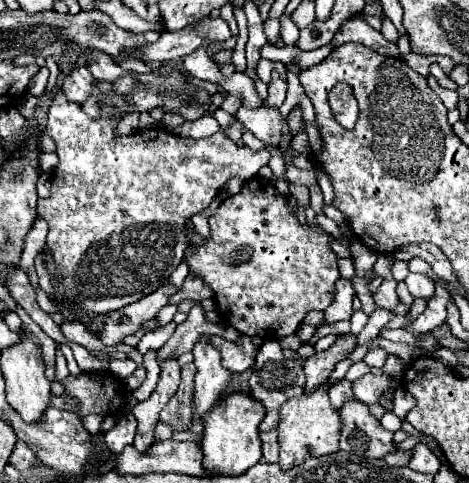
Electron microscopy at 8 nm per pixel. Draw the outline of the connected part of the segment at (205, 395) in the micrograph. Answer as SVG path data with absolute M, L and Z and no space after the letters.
M197 340L193 348L195 356L195 396L193 396L193 420L185 426L185 432L197 436L197 444L203 438L203 418L223 398L231 372L221 366L219 352L205 340Z

